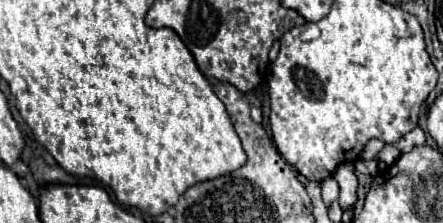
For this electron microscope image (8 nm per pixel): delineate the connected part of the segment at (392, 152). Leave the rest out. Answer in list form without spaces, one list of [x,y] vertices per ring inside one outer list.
[[[385,145],[381,151],[379,151],[379,155],[377,155],[377,159],[379,161],[383,161],[387,167],[389,165],[393,165],[395,161],[397,161],[397,157],[399,157],[401,153],[399,153],[399,149],[397,147],[393,147],[393,145]]]

